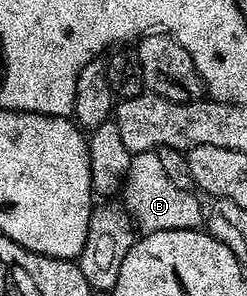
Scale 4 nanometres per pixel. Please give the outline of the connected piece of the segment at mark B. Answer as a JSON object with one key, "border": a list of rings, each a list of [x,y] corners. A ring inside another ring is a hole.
{"border":[[[155,151],[132,156],[127,177],[123,181],[121,204],[143,233],[200,228],[205,221],[205,205],[198,199],[200,200],[192,190],[181,190],[166,178]]]}

